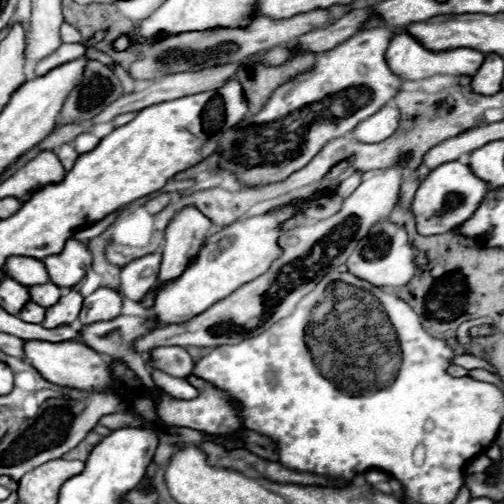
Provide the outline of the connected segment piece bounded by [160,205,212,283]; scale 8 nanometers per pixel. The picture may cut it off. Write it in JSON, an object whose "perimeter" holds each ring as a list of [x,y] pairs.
{"perimeter":[[[194,205],[180,209],[166,227],[166,247],[162,253],[160,283],[180,277],[190,259],[198,253],[212,221]]]}

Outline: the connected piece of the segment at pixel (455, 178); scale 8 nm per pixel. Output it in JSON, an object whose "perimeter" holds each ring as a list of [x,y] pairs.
{"perimeter":[[[458,161],[444,163],[436,167],[420,185],[416,191],[416,197],[412,201],[412,211],[416,215],[416,227],[422,235],[436,235],[446,233],[462,225],[472,213],[480,207],[484,195],[490,191],[490,185],[482,179],[478,179],[468,165],[462,165]]]}

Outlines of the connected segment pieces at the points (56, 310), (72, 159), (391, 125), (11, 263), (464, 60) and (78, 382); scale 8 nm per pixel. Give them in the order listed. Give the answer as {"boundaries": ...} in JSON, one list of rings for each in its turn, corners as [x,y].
{"boundaries":[[[[70,289],[66,295],[60,297],[60,301],[46,309],[44,327],[60,327],[60,325],[72,325],[78,319],[78,313],[82,309],[82,295],[74,289]]],[[[70,143],[58,147],[58,149],[56,149],[56,155],[58,155],[58,159],[60,159],[60,163],[62,163],[62,167],[64,167],[66,171],[70,171],[72,165],[76,163],[76,159],[78,159],[78,153],[76,153],[76,149],[74,149]]],[[[384,105],[372,117],[360,121],[354,129],[354,135],[362,143],[380,143],[396,131],[398,119],[400,119],[400,111],[392,105]]],[[[8,257],[4,267],[6,267],[6,273],[24,287],[32,287],[32,285],[50,281],[44,263],[32,257]]],[[[400,31],[392,37],[388,51],[386,51],[386,63],[404,81],[420,81],[434,75],[474,75],[484,61],[484,53],[474,49],[448,49],[448,51],[428,51],[420,41],[416,41],[408,31]]],[[[24,341],[24,359],[46,381],[50,381],[54,385],[72,387],[72,389],[86,389],[86,391],[106,389],[106,387],[112,387],[114,385],[114,381],[110,381],[108,363],[104,361],[104,357],[98,355],[94,349],[88,349],[80,341],[60,341],[60,343],[50,343],[50,341]]]]}

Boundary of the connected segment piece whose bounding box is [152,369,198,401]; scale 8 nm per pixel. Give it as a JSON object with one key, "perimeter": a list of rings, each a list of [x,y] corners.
{"perimeter":[[[156,369],[156,371],[152,371],[152,379],[158,389],[162,389],[164,393],[168,393],[174,399],[188,401],[188,399],[198,397],[198,389],[188,381],[188,377],[172,377],[172,375]]]}

